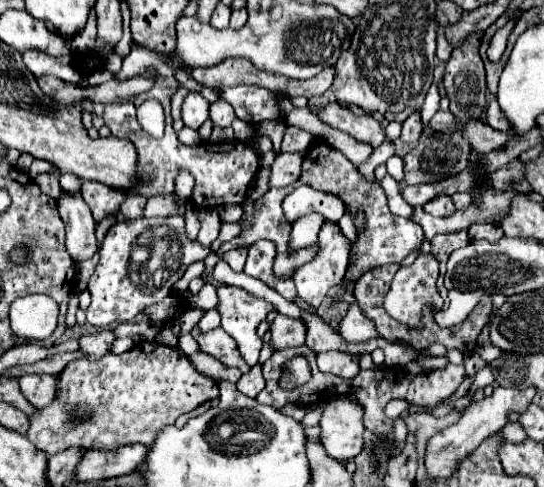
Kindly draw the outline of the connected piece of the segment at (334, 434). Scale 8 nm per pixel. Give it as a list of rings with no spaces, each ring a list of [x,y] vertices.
[[[347,396],[329,398],[323,404],[321,444],[337,460],[355,458],[363,448],[363,406]]]

